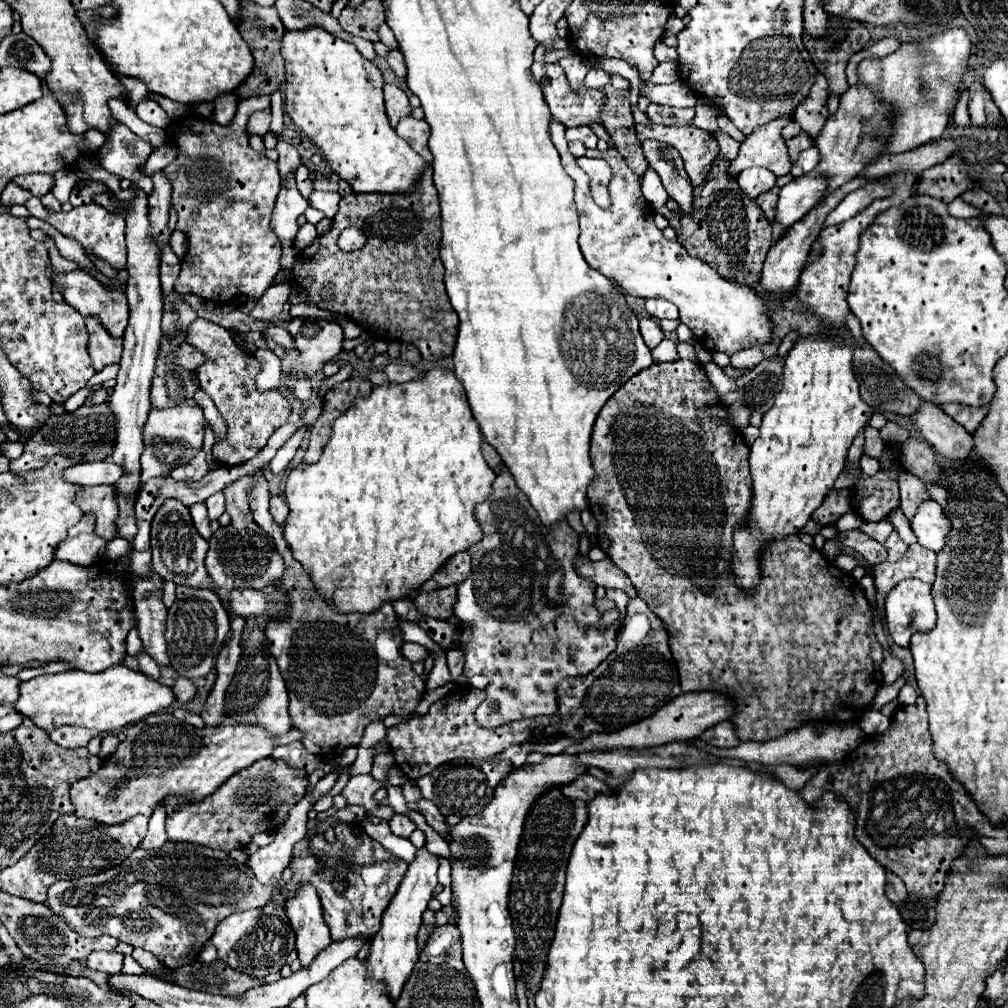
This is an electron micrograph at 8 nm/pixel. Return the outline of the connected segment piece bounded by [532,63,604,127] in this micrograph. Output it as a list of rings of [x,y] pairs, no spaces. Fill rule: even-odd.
[[[532,63],[532,75],[544,91],[550,113],[562,121],[562,125],[578,127],[590,125],[590,121],[600,123],[600,105],[604,103],[602,89],[582,87],[580,93],[570,91],[560,65]]]

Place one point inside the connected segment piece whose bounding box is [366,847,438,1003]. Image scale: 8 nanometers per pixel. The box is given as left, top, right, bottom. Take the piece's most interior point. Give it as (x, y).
(393, 953)

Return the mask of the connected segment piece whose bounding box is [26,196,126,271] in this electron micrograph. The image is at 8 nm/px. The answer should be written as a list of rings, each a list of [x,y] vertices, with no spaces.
[[[30,197],[26,201],[26,209],[30,211],[30,215],[38,217],[38,219],[44,219],[48,221],[52,227],[56,227],[62,235],[70,237],[70,239],[76,239],[84,251],[88,255],[94,255],[98,259],[102,259],[104,263],[112,265],[114,269],[124,269],[126,267],[126,243],[124,243],[124,219],[122,215],[116,215],[116,213],[110,213],[108,209],[96,205],[96,203],[88,203],[88,205],[80,205],[80,207],[74,207],[72,211],[64,213],[54,213],[54,211],[48,211],[38,197]]]

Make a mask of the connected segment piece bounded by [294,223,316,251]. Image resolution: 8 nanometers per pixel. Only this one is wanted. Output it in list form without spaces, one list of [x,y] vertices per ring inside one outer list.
[[[306,223],[306,225],[298,231],[298,235],[296,235],[294,249],[296,249],[296,251],[300,251],[300,247],[310,245],[310,241],[312,241],[314,237],[316,237],[316,227],[314,227],[314,225],[310,225],[310,223]]]

